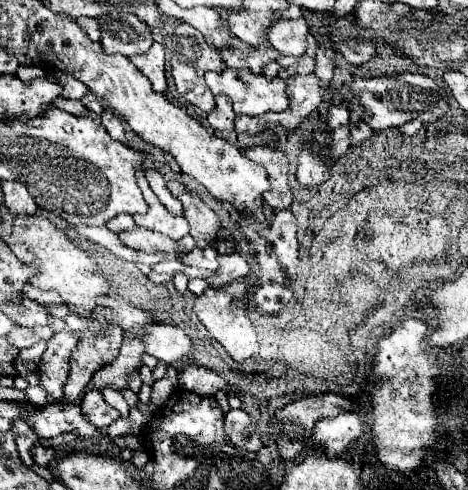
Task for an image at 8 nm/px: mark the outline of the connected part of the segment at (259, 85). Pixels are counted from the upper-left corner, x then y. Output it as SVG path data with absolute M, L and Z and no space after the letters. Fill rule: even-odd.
M224 68L222 72L208 72L206 84L212 94L226 94L232 100L236 114L264 114L264 112L282 112L288 106L286 98L286 80L274 78L266 80L264 74L252 74L248 68Z

